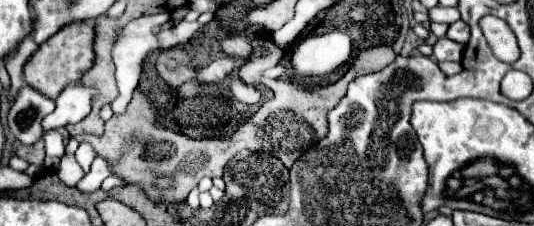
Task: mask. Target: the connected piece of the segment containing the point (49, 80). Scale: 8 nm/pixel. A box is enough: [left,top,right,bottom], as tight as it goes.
[24,20,96,98]

